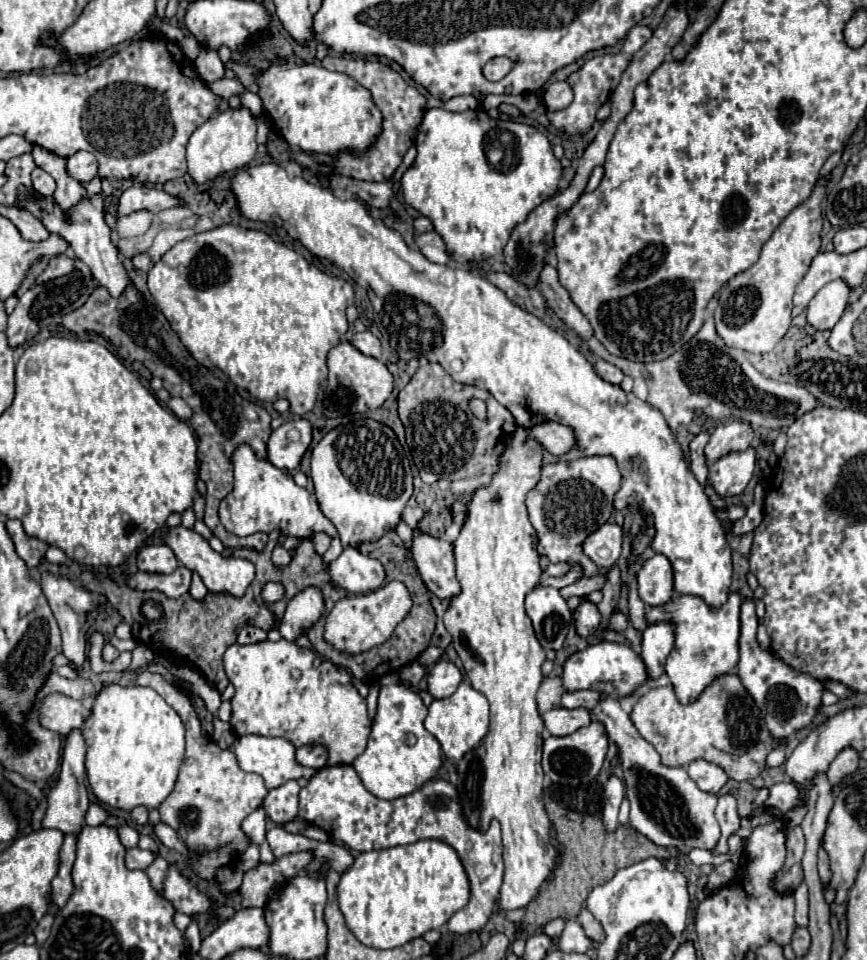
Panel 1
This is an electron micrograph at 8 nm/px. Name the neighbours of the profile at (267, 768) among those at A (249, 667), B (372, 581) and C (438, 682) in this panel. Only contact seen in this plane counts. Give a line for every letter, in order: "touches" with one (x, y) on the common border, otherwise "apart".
A: touches (270, 736)
B: apart
C: apart

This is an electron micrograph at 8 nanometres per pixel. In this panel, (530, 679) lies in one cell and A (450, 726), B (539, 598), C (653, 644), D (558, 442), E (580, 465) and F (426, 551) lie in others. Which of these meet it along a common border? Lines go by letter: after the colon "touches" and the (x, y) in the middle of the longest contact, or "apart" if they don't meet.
A: touches (488, 707)
B: touches (530, 620)
C: apart
D: touches (534, 440)
E: touches (527, 512)
F: touches (455, 573)

